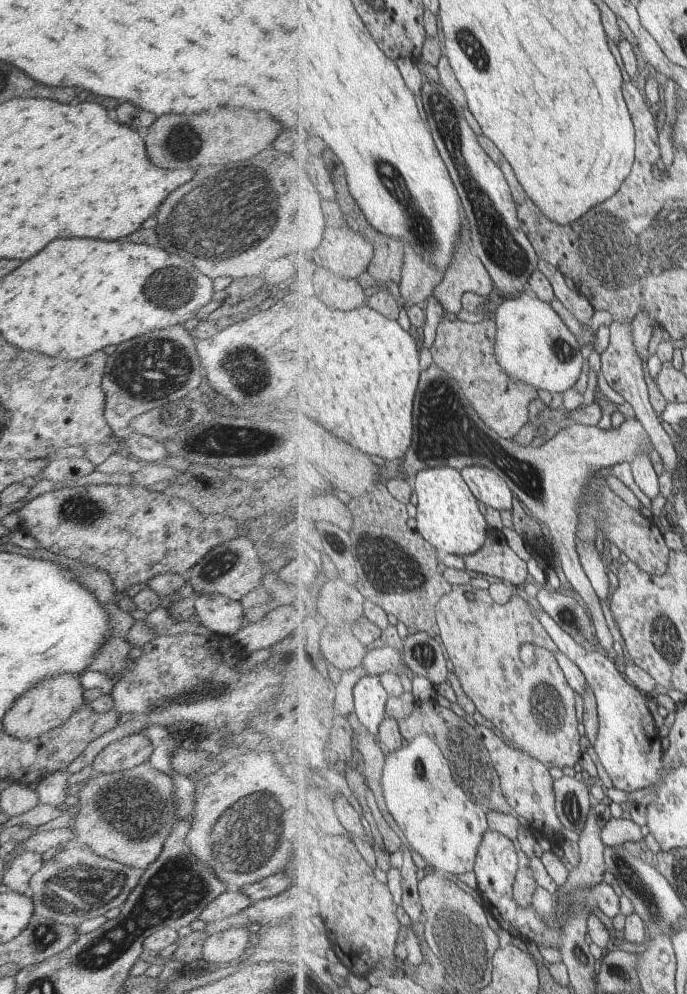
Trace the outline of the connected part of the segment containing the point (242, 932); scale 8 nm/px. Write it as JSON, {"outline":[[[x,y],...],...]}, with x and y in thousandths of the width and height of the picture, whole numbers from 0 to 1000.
{"outline":[[[368,931],[333,934],[303,941],[297,946],[291,961],[298,968],[307,968],[314,973],[341,969],[352,964],[357,948],[361,948]]]}

